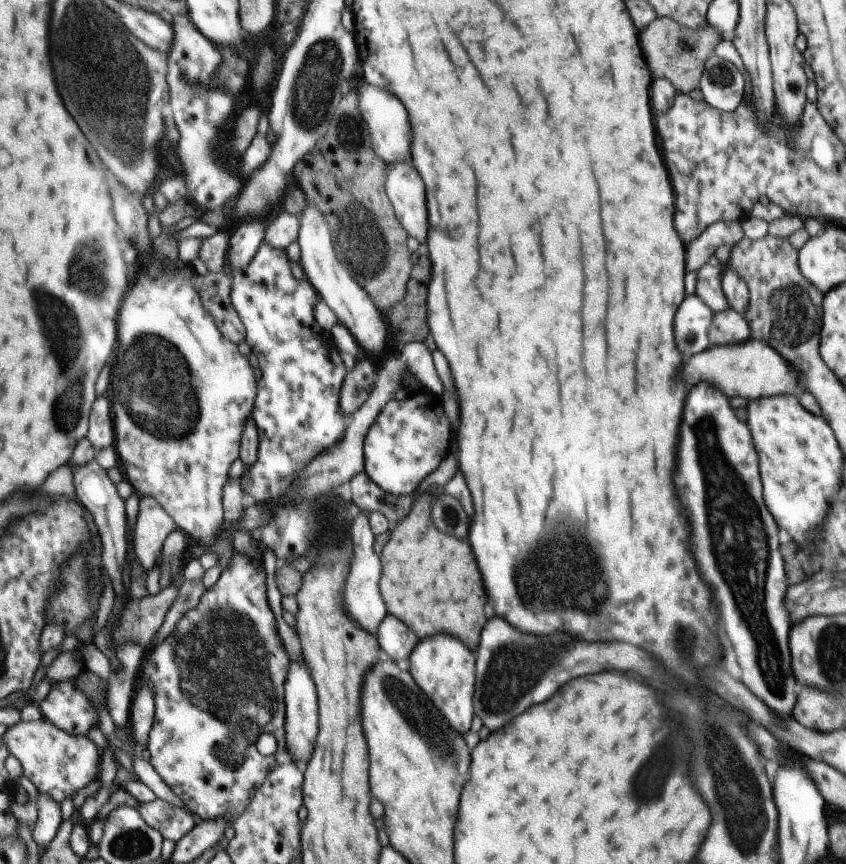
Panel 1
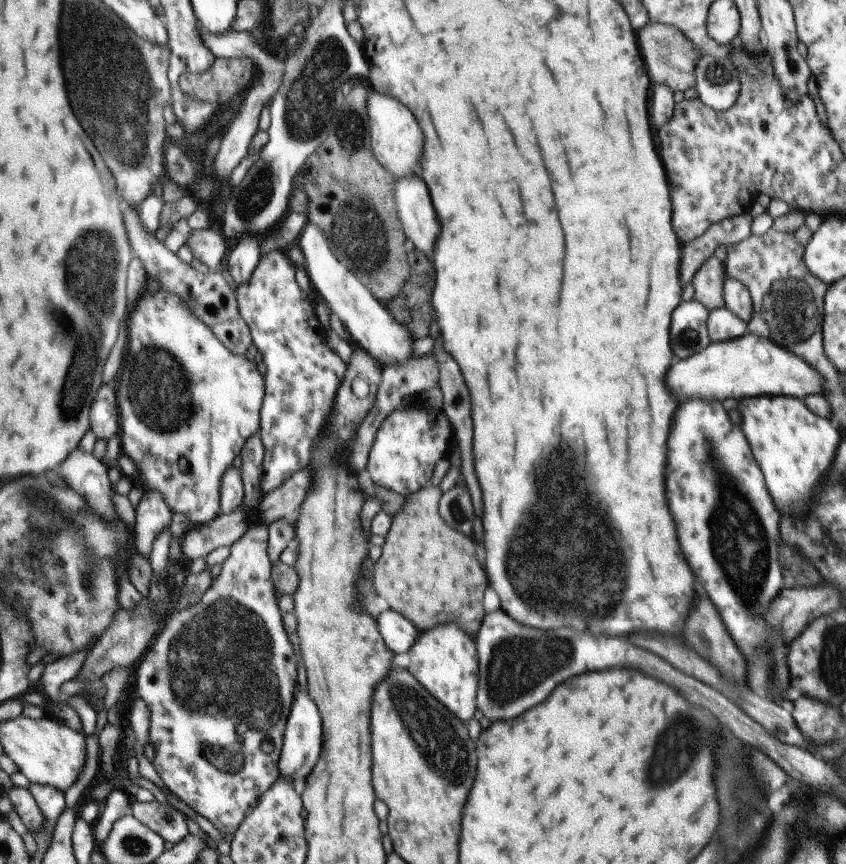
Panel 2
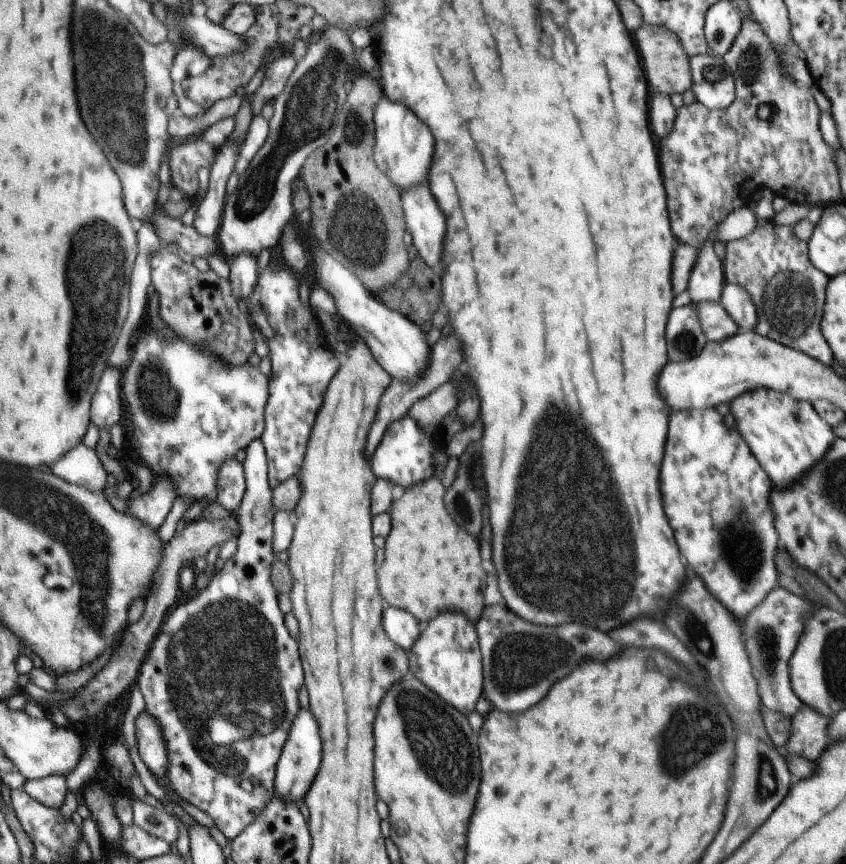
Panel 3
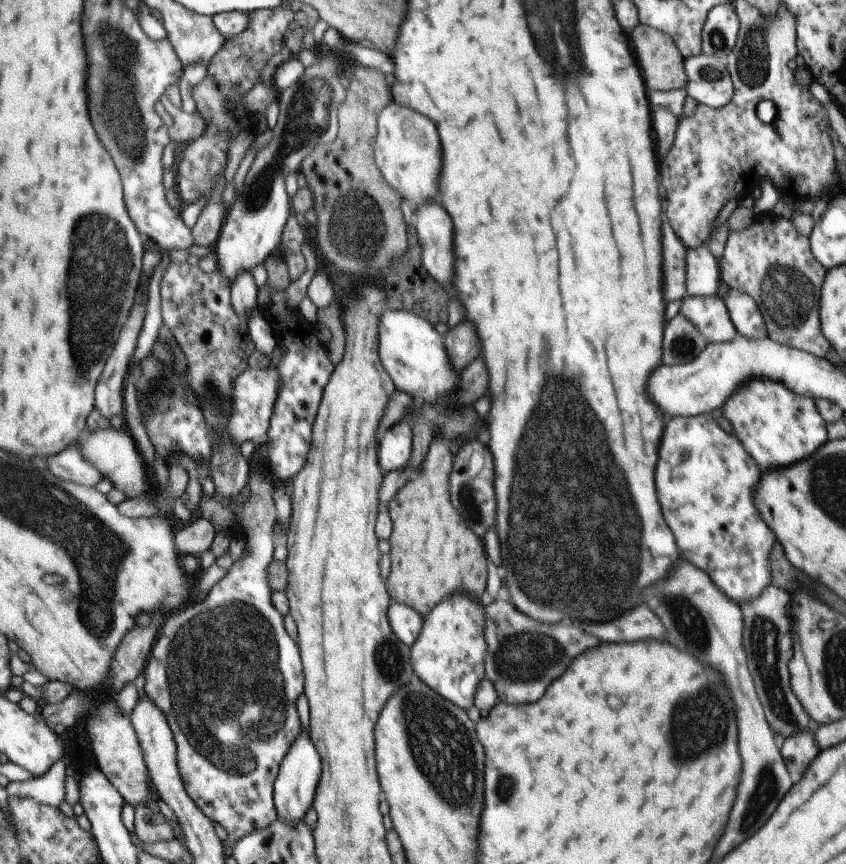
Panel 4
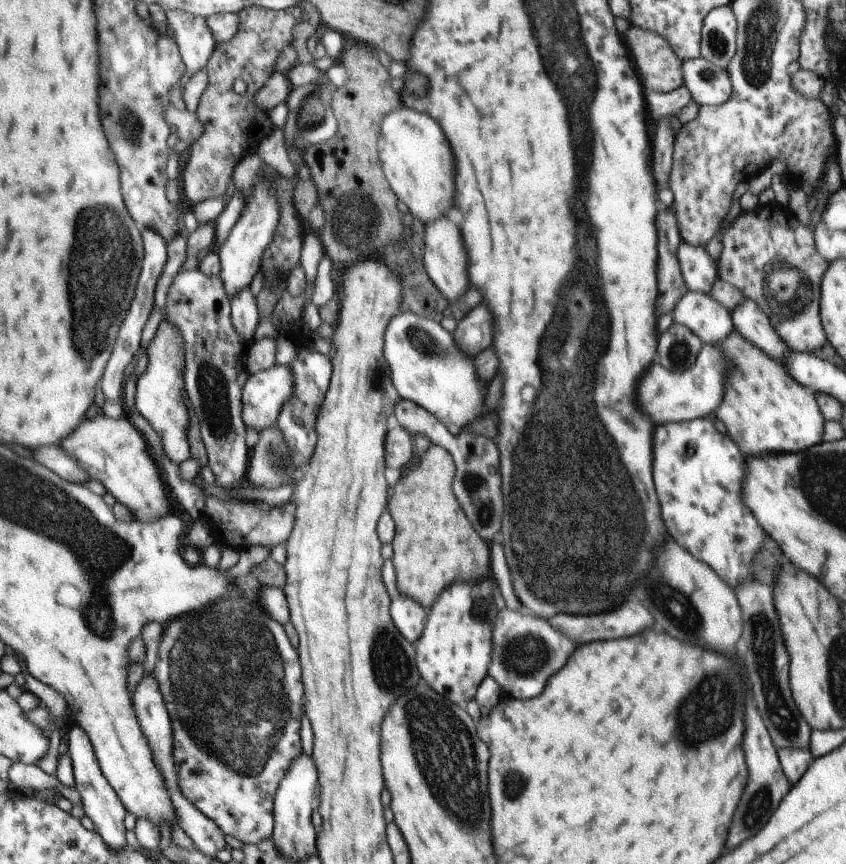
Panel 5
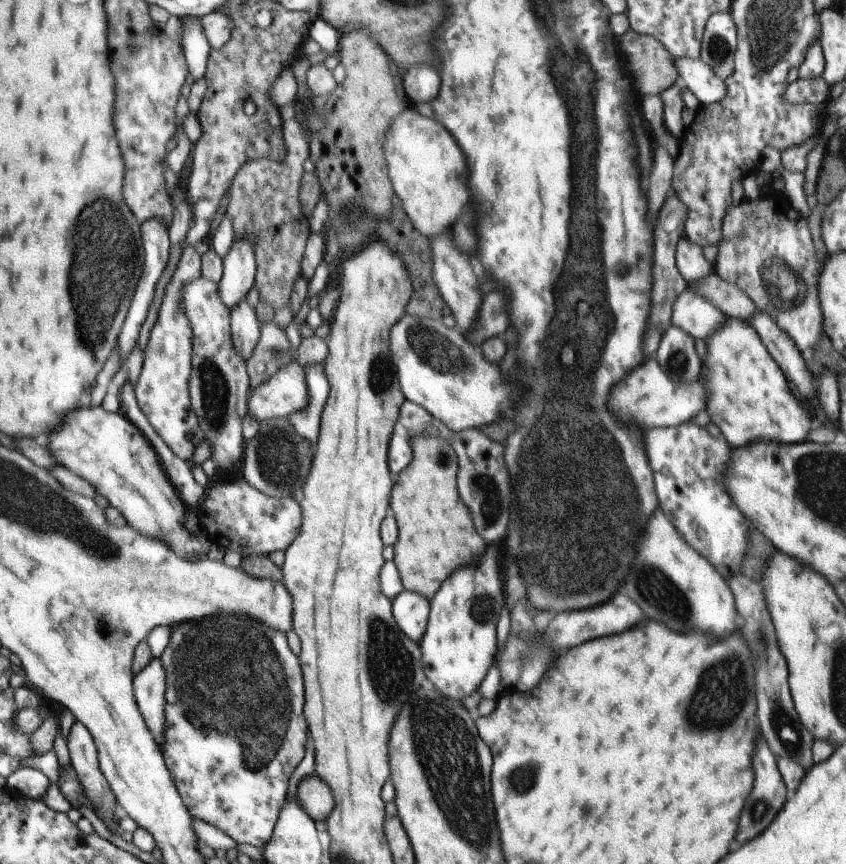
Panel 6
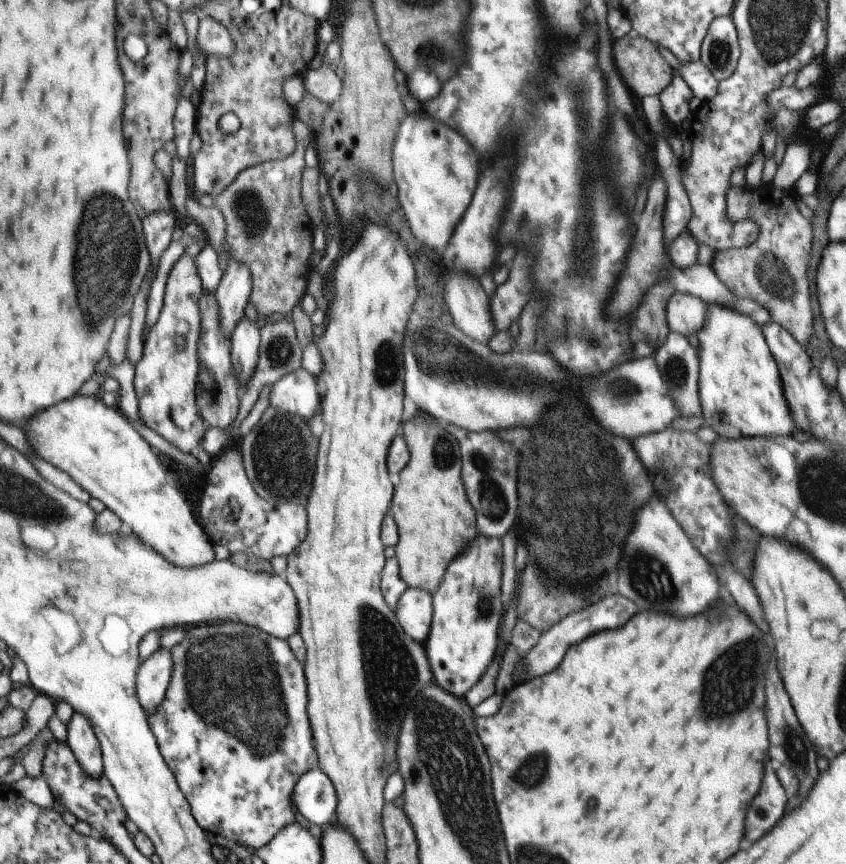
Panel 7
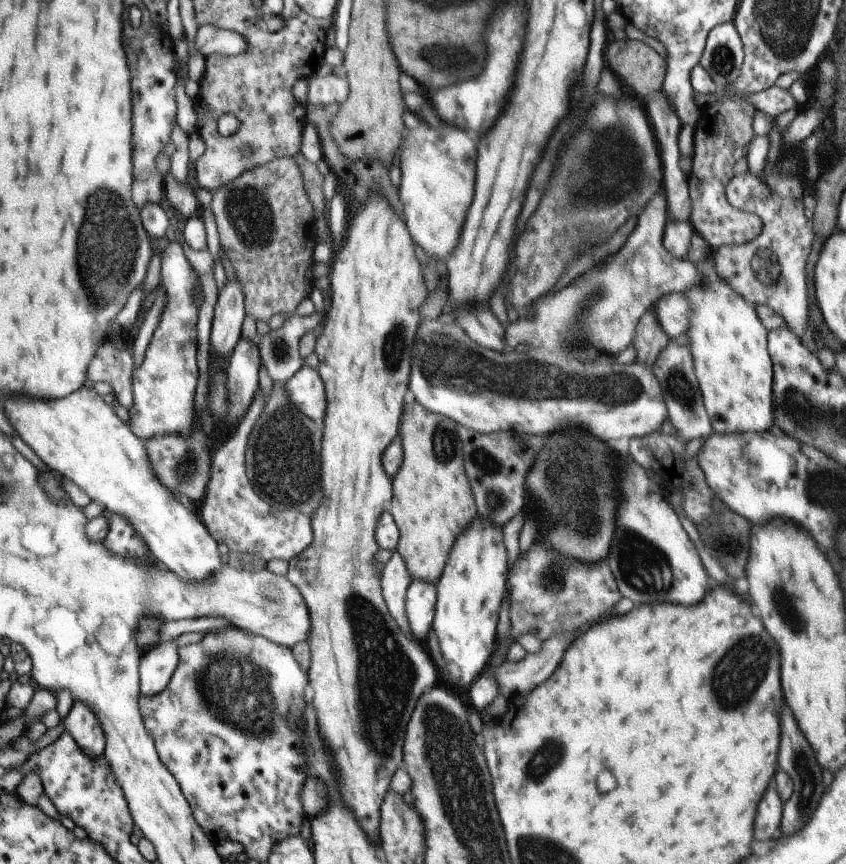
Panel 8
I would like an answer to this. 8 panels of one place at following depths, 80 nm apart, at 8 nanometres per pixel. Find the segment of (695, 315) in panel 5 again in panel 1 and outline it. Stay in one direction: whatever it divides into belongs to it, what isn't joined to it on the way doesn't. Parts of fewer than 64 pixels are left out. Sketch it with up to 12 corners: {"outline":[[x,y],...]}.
{"outline":[[729,308],[713,313],[711,345],[751,339],[744,316]]}

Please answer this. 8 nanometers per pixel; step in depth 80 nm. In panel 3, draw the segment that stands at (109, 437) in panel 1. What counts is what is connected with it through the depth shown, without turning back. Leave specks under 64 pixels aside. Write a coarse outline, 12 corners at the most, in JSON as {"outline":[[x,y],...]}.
{"outline":[[106,366],[92,398],[98,429],[122,422],[121,371]]}

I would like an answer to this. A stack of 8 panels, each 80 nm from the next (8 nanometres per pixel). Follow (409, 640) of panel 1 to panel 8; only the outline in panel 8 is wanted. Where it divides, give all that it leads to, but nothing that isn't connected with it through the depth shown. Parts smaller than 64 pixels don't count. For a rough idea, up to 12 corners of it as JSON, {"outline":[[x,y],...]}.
{"outline":[[412,580],[403,600],[409,634],[424,645],[432,626],[434,582]]}

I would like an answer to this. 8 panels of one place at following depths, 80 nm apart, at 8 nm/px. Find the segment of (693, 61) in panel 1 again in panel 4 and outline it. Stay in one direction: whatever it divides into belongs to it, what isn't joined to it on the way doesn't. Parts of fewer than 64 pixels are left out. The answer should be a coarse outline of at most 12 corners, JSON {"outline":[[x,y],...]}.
{"outline":[[633,28],[647,90],[683,89],[684,58],[665,33]]}

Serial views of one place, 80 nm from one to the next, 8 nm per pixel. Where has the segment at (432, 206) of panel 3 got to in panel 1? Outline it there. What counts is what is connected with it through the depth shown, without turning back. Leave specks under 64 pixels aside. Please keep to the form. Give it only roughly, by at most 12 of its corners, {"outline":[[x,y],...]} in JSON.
{"outline":[[387,165],[384,191],[405,232],[425,244],[423,182]]}

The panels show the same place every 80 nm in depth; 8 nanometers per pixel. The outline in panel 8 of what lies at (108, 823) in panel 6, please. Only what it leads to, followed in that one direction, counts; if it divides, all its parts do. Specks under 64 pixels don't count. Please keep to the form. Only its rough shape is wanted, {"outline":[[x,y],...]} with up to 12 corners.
{"outline":[[73,702],[61,724],[81,752],[101,758],[103,732],[92,710]]}

